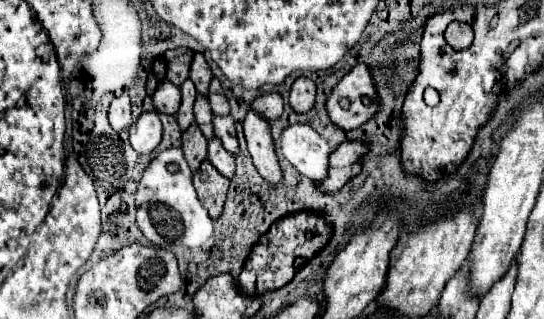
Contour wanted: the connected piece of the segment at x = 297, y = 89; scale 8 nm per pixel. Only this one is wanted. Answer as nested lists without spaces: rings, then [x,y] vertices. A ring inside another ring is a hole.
[[[298,78],[290,90],[290,106],[298,114],[310,112],[316,98],[316,84],[310,78]]]

